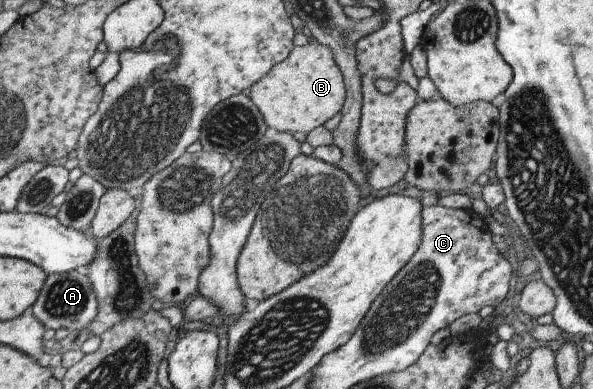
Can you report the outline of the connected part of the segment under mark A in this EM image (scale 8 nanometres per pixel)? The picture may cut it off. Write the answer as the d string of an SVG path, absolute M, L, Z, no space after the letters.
M83 271L52 273L47 275L43 288L29 309L41 324L51 330L67 328L70 331L85 330L98 313L98 300L91 279Z

